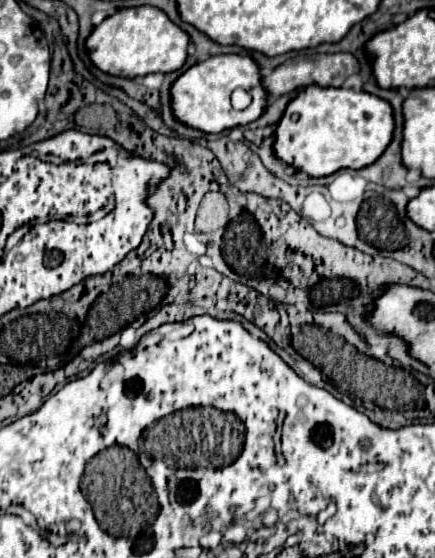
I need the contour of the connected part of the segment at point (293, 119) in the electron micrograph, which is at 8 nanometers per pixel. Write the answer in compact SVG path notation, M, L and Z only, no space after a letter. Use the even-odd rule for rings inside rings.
M310 86L310 88L300 90L298 96L294 96L288 102L274 132L274 154L290 166L296 162L294 168L312 178L330 176L342 168L364 168L366 164L372 164L390 144L392 130L394 130L394 116L386 100L368 92Z

